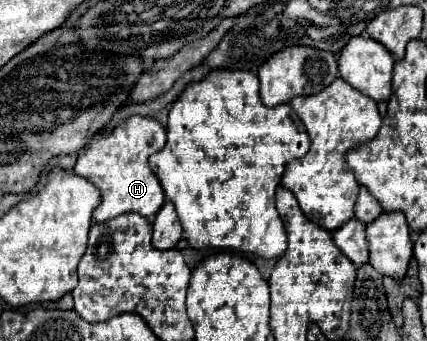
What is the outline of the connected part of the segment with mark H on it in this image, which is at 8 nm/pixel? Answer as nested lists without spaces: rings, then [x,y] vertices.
[[[132,115],[112,129],[112,133],[94,139],[80,155],[82,163],[88,163],[90,181],[100,189],[100,205],[96,207],[94,221],[104,223],[116,215],[134,211],[144,217],[152,217],[164,205],[164,189],[158,177],[148,167],[148,157],[164,147],[166,129],[152,117]]]

